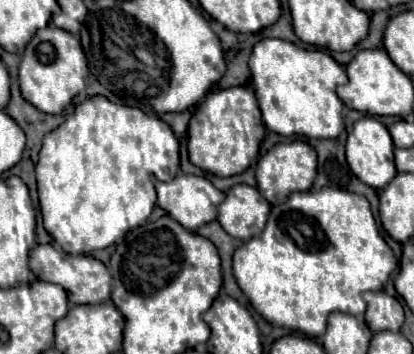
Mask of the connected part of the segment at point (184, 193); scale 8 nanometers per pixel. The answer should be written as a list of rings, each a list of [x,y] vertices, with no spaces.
[[[180,174],[170,182],[158,182],[158,206],[164,208],[186,230],[198,230],[216,218],[216,208],[224,200],[212,182],[194,174]]]

